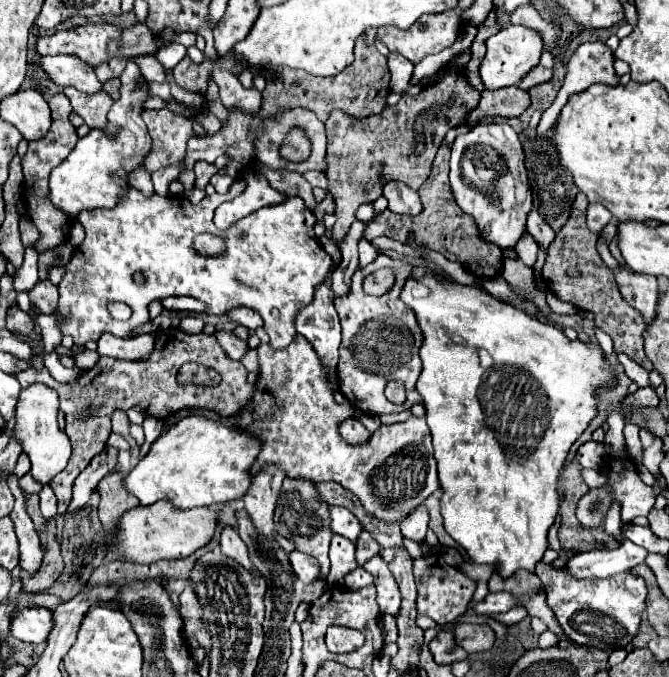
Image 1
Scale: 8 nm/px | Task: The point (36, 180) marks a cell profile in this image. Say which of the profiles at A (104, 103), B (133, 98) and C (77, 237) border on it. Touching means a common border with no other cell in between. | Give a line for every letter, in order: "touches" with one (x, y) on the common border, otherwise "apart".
A: touches (69, 100)
B: touches (48, 184)
C: touches (69, 230)

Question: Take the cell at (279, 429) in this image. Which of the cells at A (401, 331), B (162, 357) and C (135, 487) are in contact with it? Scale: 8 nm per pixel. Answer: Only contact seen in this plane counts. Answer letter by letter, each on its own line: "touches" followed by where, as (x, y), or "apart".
A: touches (338, 382)
B: touches (243, 407)
C: touches (251, 434)

